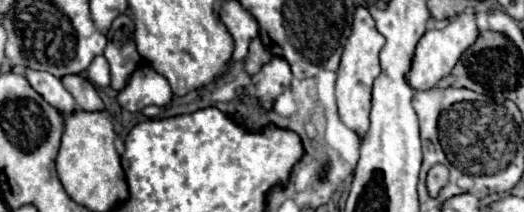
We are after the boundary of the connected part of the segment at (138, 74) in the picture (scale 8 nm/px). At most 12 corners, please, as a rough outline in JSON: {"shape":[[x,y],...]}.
{"shape":[[142,62],[118,104],[140,112],[164,106],[172,90],[168,80]]}

